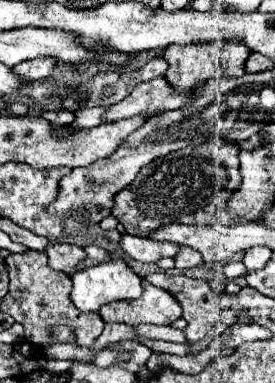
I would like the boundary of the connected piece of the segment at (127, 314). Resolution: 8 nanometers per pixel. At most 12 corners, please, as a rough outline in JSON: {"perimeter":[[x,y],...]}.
{"perimeter":[[143,283],[131,303],[99,309],[105,323],[171,325],[181,307],[167,291]]}

